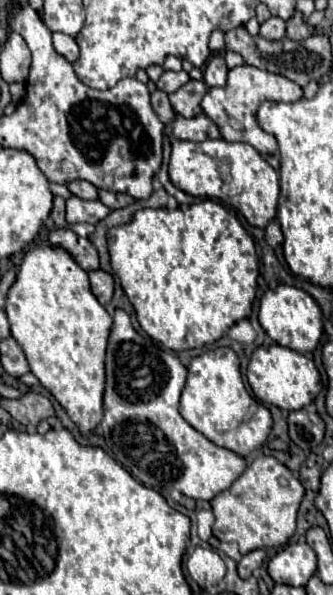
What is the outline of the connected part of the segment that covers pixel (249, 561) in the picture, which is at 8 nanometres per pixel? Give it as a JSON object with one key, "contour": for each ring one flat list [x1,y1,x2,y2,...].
{"contour":[[256,549,256,551,250,551,250,553,242,555,242,559,240,559,240,563,238,563,238,575,240,575,242,579,252,577,252,575,260,569,264,557,266,557,266,551,264,551,264,549]]}

